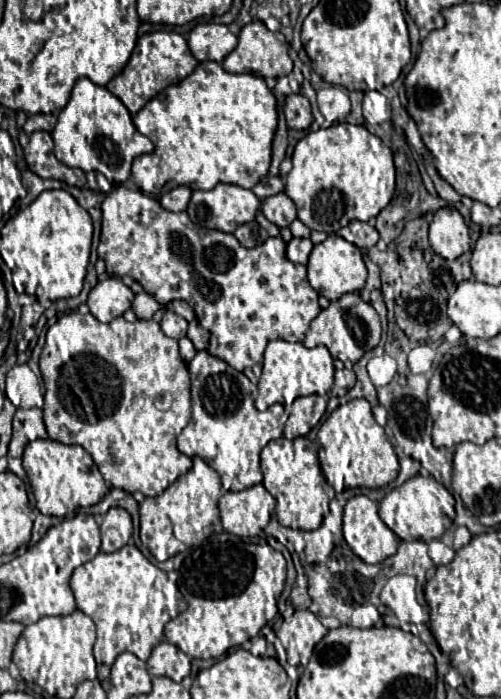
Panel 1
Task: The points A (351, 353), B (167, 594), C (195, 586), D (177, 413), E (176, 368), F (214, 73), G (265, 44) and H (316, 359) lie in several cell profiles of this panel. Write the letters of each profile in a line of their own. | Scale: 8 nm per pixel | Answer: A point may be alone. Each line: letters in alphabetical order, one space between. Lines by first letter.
A
B
C
D E
F
G
H

